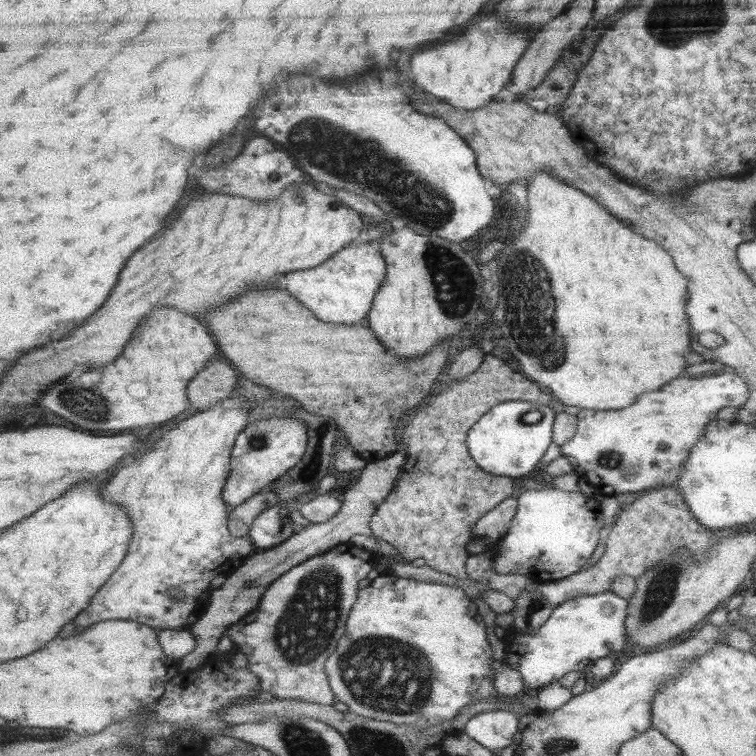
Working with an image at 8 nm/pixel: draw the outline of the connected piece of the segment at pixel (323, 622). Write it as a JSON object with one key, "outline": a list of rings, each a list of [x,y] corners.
{"outline":[[[350,541],[339,544],[322,555],[294,566],[275,583],[270,584],[259,606],[232,624],[226,633],[232,648],[239,648],[247,658],[247,666],[260,678],[260,688],[279,699],[297,699],[317,704],[334,704],[336,696],[326,673],[326,662],[337,651],[339,640],[347,630],[354,604],[358,602],[359,582],[373,570],[373,552],[354,546]]]}

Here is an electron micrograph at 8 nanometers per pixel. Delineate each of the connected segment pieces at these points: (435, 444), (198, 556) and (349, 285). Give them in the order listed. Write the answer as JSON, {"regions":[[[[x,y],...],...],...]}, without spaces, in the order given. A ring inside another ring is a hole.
{"regions":[[[[491,353],[485,354],[472,373],[449,383],[405,428],[402,438],[407,445],[408,462],[395,490],[371,520],[374,535],[399,550],[399,559],[410,563],[423,558],[437,572],[457,578],[459,588],[478,602],[479,583],[472,581],[465,570],[471,528],[502,500],[511,497],[513,482],[509,477],[483,472],[475,464],[467,448],[467,433],[496,404],[506,400],[547,404],[550,397],[529,377],[509,369],[503,360]]],[[[236,391],[223,402],[211,408],[197,409],[197,413],[179,421],[165,432],[151,450],[140,457],[132,457],[104,486],[106,500],[127,509],[135,527],[127,560],[119,572],[105,583],[91,599],[90,606],[75,619],[76,630],[86,630],[91,624],[104,620],[134,620],[151,625],[157,630],[189,628],[207,610],[211,596],[211,582],[217,576],[231,574],[244,561],[257,552],[249,537],[233,536],[227,528],[227,506],[223,493],[231,474],[231,457],[239,433],[245,430],[249,418],[249,405],[243,391]]],[[[376,242],[350,244],[337,252],[331,259],[317,268],[297,270],[283,274],[280,280],[294,298],[302,301],[322,321],[331,324],[359,324],[367,320],[374,307],[375,294],[378,294],[387,276],[386,257]]]]}

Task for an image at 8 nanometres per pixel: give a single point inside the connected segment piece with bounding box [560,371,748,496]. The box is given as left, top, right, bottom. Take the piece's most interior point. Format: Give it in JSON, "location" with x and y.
{"location":[637,448]}

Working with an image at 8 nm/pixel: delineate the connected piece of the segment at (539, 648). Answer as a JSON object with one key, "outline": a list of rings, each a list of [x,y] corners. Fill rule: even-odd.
{"outline":[[[611,591],[577,596],[555,605],[549,618],[532,634],[523,634],[516,629],[506,631],[506,638],[503,639],[505,659],[504,663],[512,668],[519,676],[524,688],[543,687],[550,682],[559,680],[568,672],[585,670],[595,660],[608,657],[611,653],[624,650],[626,643],[624,631],[624,618],[626,615],[627,601]]]}

